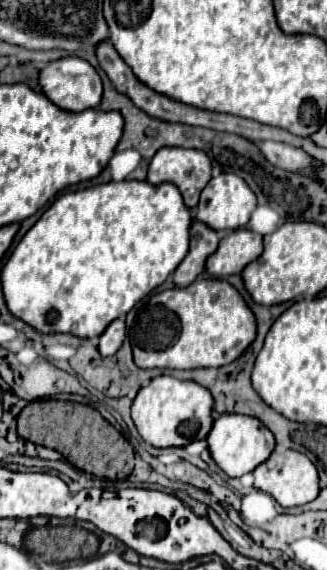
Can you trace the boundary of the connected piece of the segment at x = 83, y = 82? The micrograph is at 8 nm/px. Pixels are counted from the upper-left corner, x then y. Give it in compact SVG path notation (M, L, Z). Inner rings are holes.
M63 57L57 61L51 61L43 67L39 83L43 87L43 93L61 109L65 111L85 111L85 109L95 109L101 103L103 97L103 87L99 73L79 57Z

